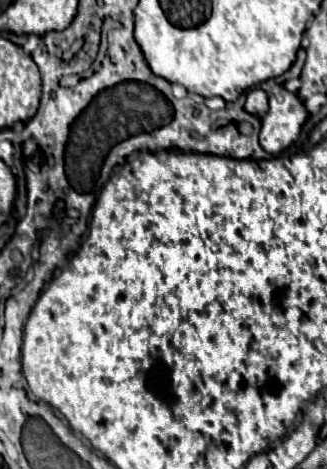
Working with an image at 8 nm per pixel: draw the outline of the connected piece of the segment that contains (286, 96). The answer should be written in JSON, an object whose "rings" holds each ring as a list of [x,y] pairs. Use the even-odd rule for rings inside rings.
{"rings":[[[278,89],[270,93],[270,109],[262,119],[260,145],[264,151],[276,155],[288,149],[300,139],[302,125],[308,119],[308,109],[304,101],[288,89]]]}

